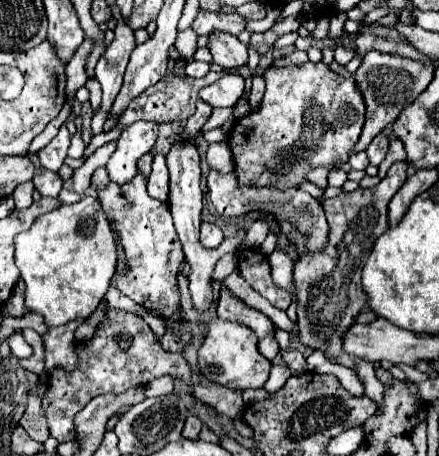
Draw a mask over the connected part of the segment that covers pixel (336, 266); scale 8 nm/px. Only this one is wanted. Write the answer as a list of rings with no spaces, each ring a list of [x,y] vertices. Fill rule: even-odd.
[[[398,161],[390,167],[388,175],[376,187],[356,189],[334,199],[324,199],[322,205],[330,225],[328,245],[322,253],[302,255],[294,265],[294,283],[298,291],[298,333],[302,343],[312,349],[324,351],[326,357],[332,355],[338,359],[338,363],[354,369],[364,383],[364,395],[378,405],[376,413],[380,413],[382,409],[382,383],[374,373],[374,365],[346,355],[340,347],[340,335],[356,321],[358,313],[366,307],[366,291],[362,291],[362,267],[366,263],[366,257],[370,257],[374,241],[388,229],[388,203],[408,179],[406,169],[408,163]]]

